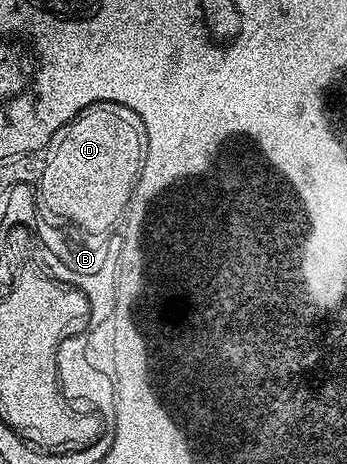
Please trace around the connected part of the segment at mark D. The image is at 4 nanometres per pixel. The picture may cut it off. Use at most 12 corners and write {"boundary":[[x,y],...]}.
{"boundary":[[96,101],[48,141],[38,200],[60,221],[121,224],[146,138]]}

